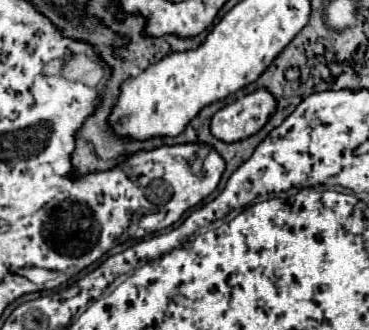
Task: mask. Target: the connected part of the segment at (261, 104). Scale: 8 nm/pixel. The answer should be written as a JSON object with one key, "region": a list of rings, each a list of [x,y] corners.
{"region":[[[257,88],[255,92],[245,94],[233,104],[221,108],[211,118],[211,132],[223,142],[249,138],[265,126],[273,114],[273,108],[277,108],[277,100],[273,100],[265,88]]]}

